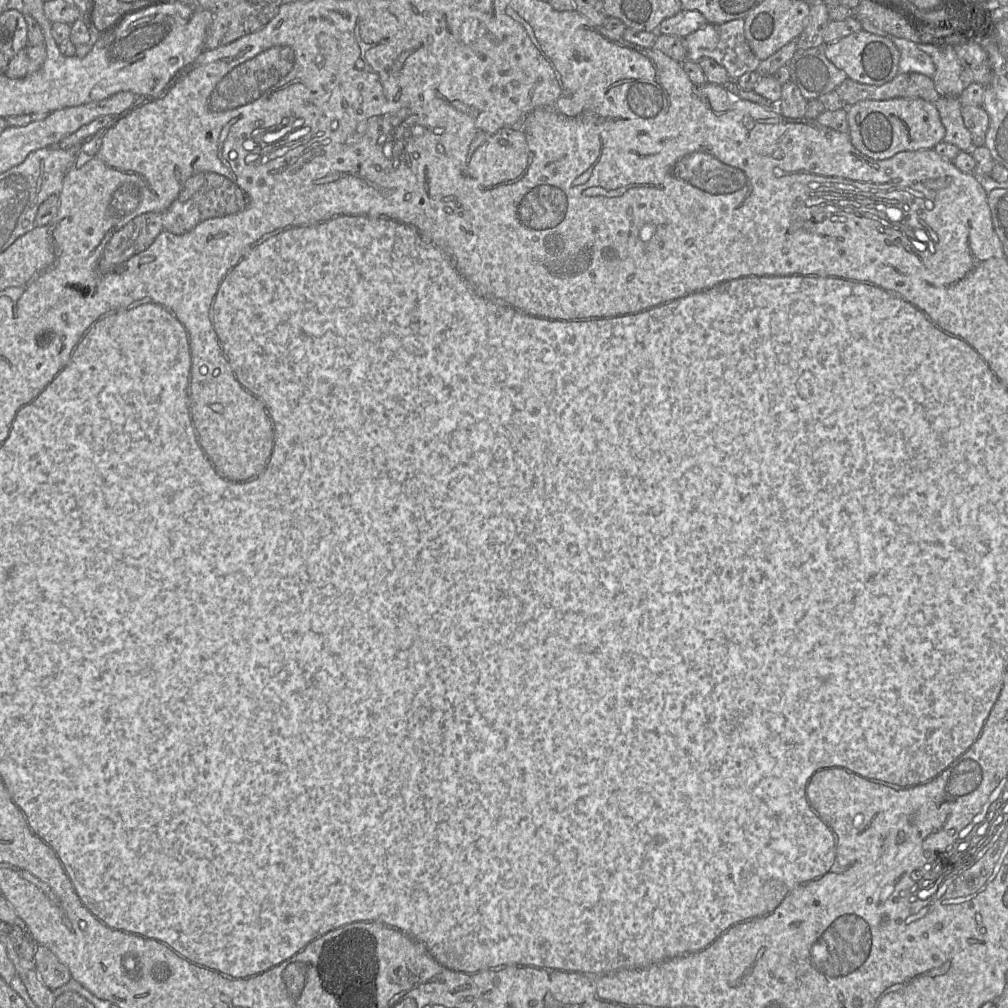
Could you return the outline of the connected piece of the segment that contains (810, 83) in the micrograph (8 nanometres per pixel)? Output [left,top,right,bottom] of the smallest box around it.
[787,44,848,101]

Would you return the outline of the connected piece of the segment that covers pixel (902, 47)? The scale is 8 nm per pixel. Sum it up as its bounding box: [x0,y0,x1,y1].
[859,19,935,78]

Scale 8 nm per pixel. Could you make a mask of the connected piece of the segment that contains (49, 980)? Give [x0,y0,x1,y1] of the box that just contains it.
[34,946,72,990]

